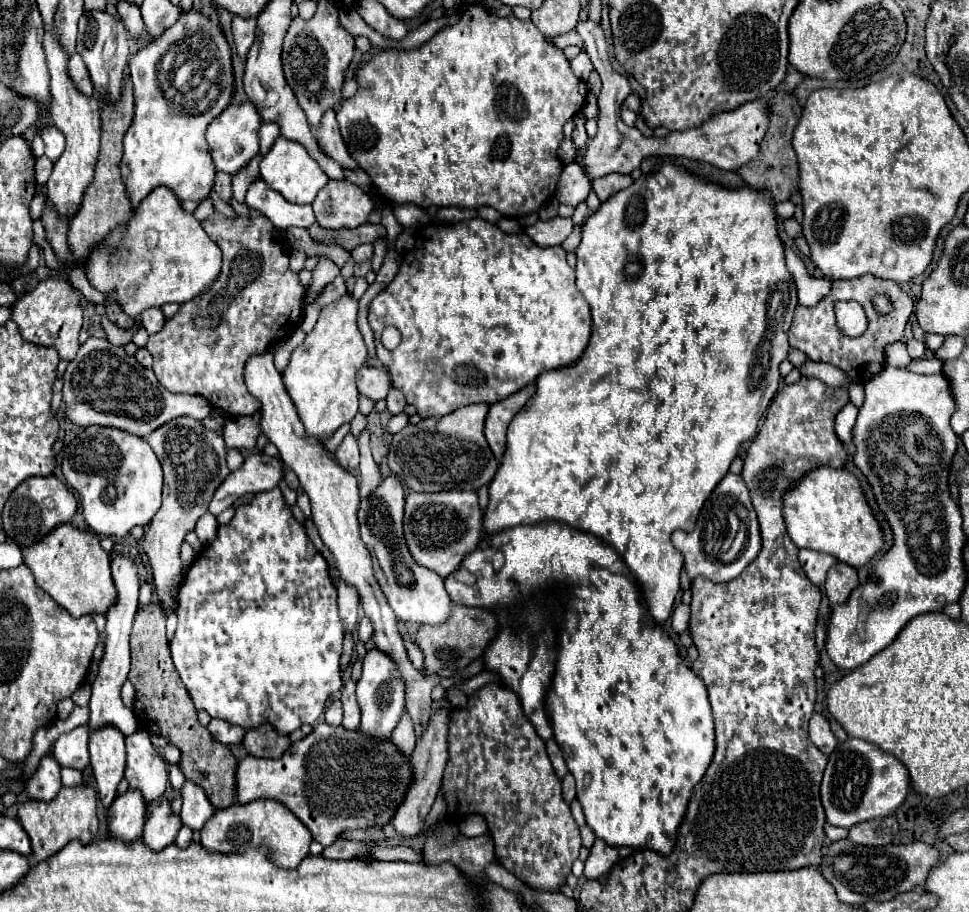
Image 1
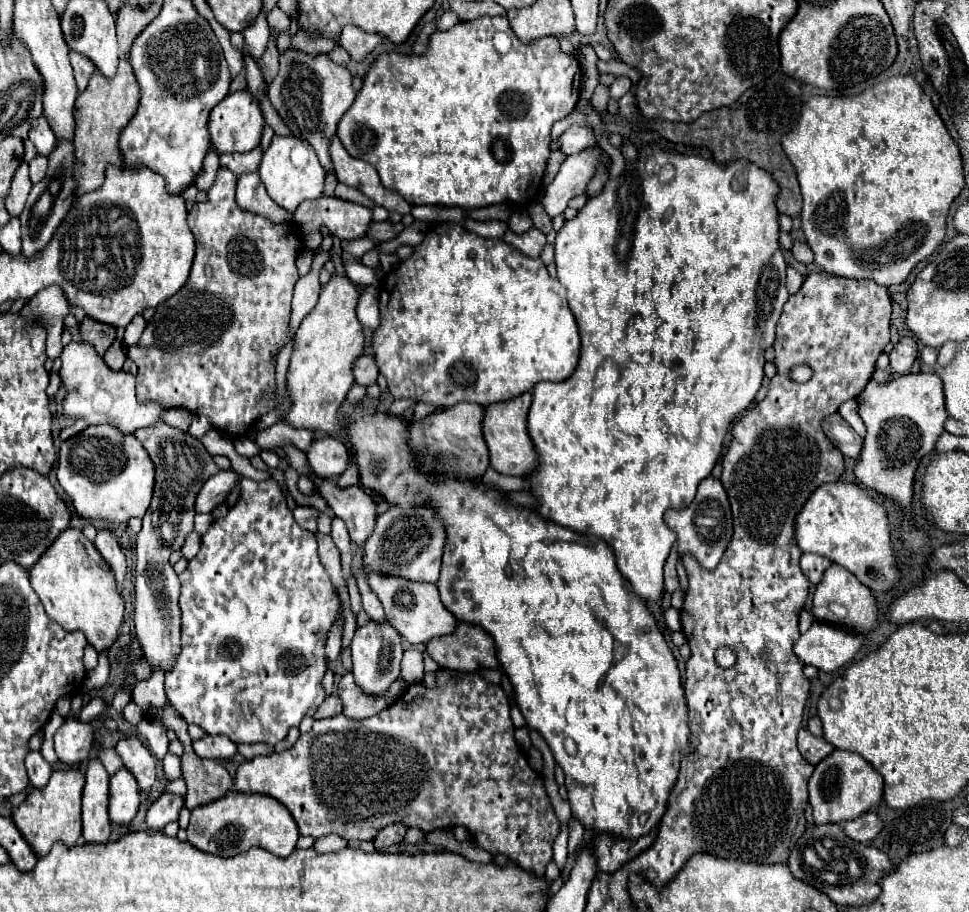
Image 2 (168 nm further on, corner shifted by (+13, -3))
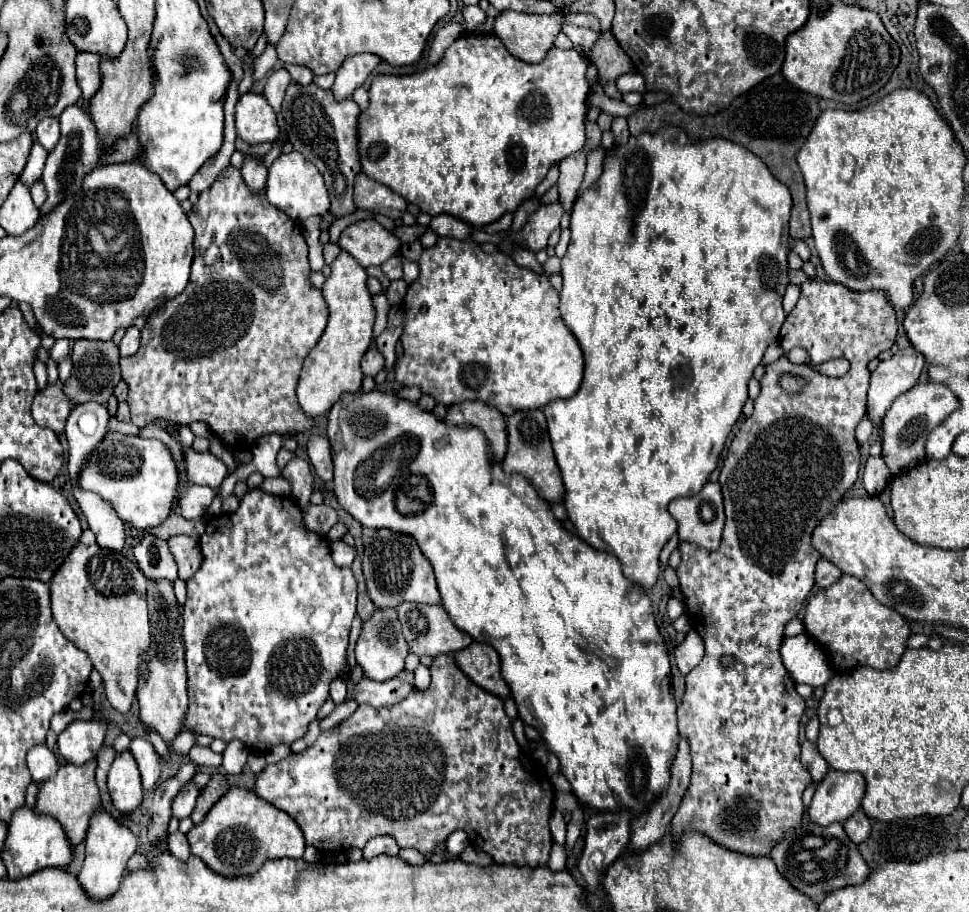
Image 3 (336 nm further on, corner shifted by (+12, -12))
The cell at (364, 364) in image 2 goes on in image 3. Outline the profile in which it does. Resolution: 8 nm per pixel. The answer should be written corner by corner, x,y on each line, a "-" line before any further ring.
372,347
366,351
364,359
362,359
362,373
368,375
368,377
376,377
376,373
384,367
384,355

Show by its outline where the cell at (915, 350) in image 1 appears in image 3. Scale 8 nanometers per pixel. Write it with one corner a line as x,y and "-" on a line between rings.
914,347
892,355
872,371
868,387
868,417
882,437
882,419
892,401
916,385
924,369
924,357

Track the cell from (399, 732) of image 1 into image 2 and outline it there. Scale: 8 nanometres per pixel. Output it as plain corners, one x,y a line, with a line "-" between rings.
459,622
453,634
431,638
425,652
445,670
473,672
499,666
493,638
481,626
465,622

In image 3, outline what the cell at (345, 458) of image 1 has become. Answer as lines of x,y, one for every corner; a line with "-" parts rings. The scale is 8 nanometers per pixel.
312,435
308,441
308,457
314,467
314,473
318,475
320,481
330,481
332,479
332,449
326,437
322,435

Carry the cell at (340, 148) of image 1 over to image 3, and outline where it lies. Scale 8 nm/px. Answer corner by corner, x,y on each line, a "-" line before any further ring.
360,173
356,177
354,203
358,205
358,209
382,213
390,219
400,219
406,213
406,201
400,195
396,195
394,191
390,191
382,183
372,181
364,173

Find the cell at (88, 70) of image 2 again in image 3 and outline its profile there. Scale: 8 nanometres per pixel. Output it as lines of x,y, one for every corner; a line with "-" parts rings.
78,53
76,57
76,79
82,89
82,97
88,101
100,89
100,57
92,53

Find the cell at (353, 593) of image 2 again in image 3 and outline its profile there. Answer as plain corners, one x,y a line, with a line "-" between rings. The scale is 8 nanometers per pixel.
334,541
330,543
330,551
332,551
332,559
336,565
340,567
350,567
352,565
352,559
354,559
354,547
346,545
344,541

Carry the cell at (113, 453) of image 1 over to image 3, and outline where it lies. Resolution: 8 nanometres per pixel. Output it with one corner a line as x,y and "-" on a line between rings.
108,433
80,475
80,485
110,501
124,523
138,529
158,527
172,513
178,495
180,473
172,453
158,439

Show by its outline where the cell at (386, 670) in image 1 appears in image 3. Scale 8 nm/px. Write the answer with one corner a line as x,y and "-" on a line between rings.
376,609
362,625
362,633
356,643
356,661
364,669
366,677
376,681
386,681
404,669
404,659
408,655
408,643
400,631
400,621
396,619
396,609

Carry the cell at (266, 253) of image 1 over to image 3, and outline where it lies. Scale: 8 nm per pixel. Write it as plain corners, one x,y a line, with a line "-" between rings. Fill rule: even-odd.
226,167
216,183
208,189
202,191
198,201
192,205
192,211
188,213
188,219
196,231
194,237
194,263
192,263
192,273
190,273
190,281
186,285
186,289
174,297
168,299
166,303
162,303
152,315
146,317
146,325
140,331
140,349
136,355
124,357
120,359
120,369
122,379
128,385
128,405
130,405
130,413
132,413
132,423
138,425
140,429
154,423
154,421
168,421
174,425
188,425
194,421
202,421
206,423
226,445
240,449
240,447
252,447
252,443
268,433
278,433
278,435
298,435
304,431
310,431
314,427
314,419
308,419
308,415
304,415
302,407
298,405
296,399
296,385
298,385
298,375
304,363
306,353
314,347
314,343
318,343
320,335
326,329
326,321
328,321
328,305
322,297
322,291
316,289
310,283
310,263
308,263
308,245
302,237
302,229
300,223
296,223
294,219
290,219
288,215
284,215
284,211
272,207
266,199
266,191
262,191
262,195
256,195
254,191
248,191
248,185
244,183
240,169
236,167
-
216,245
218,247
218,259
206,259
206,251

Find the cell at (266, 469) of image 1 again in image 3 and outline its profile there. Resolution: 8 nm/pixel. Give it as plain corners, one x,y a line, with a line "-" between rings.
190,485
182,491
180,499
178,499
178,507
180,507
180,515
184,519
196,519
202,517
204,511
210,507
212,499
216,497
216,493
210,487
200,487
200,485

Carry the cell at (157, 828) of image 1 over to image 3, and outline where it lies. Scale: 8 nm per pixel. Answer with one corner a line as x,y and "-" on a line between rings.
190,779
188,783
184,783
184,789
180,789
180,793
176,795
176,799
174,799
174,803
172,803
172,815
178,817
178,819
188,817
188,815
194,811
198,793
200,793
200,789
198,789
198,785
194,783
194,779

